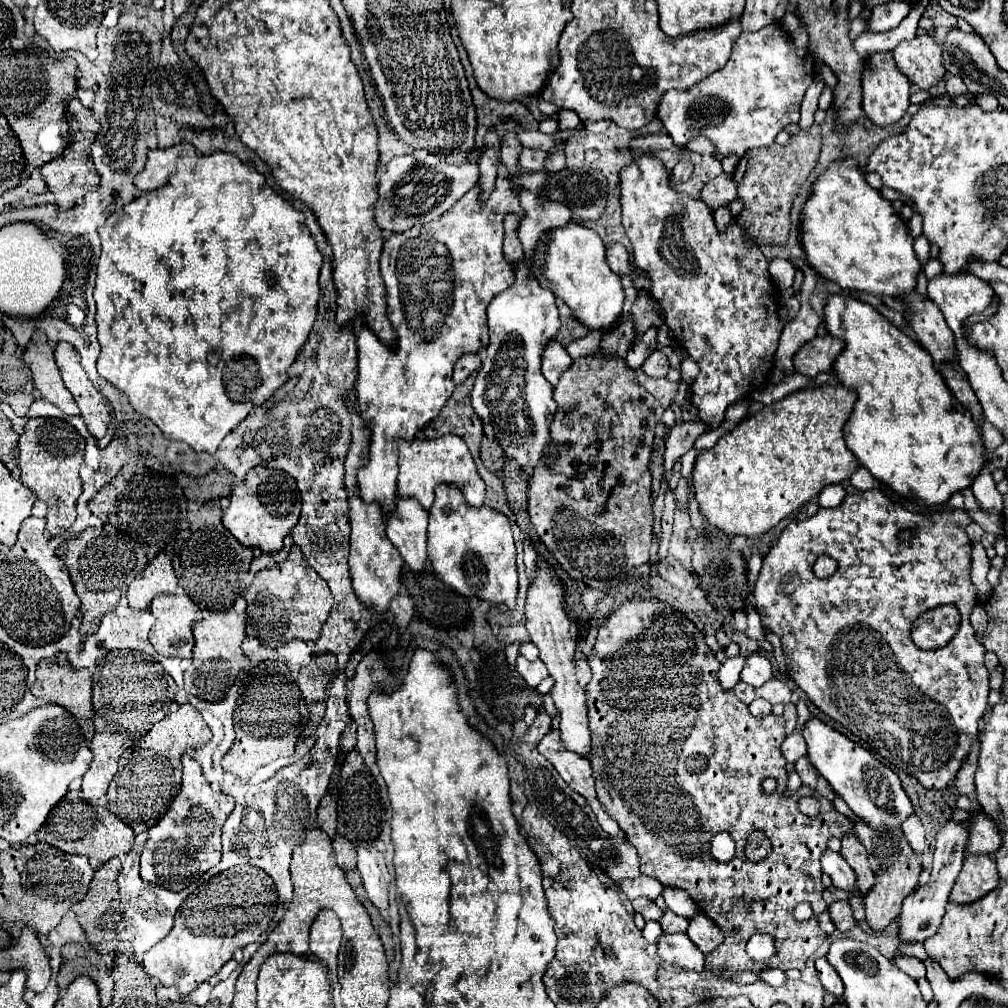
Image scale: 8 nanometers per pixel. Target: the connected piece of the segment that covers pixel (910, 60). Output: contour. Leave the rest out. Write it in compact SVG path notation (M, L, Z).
M918 34L910 42L900 42L892 54L902 74L920 90L928 90L946 74L942 48L930 34Z

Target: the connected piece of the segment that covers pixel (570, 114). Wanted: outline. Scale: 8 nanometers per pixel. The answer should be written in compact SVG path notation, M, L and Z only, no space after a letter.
M560 110L558 112L558 122L560 122L560 128L576 128L580 126L580 118L574 110Z

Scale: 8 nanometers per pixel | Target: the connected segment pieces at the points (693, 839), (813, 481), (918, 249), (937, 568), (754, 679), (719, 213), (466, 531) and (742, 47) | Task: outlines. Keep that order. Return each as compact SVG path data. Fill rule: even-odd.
M634 598L614 608L598 628L598 638L588 662L592 678L586 686L586 706L592 732L590 760L598 800L626 832L630 844L634 844L640 856L642 874L654 876L662 886L688 890L698 908L724 932L724 942L706 954L704 970L728 980L742 972L760 974L768 968L804 970L808 956L814 954L828 936L820 930L816 920L816 916L828 908L822 900L820 856L826 850L828 838L842 838L844 834L854 832L854 824L840 814L830 800L812 792L812 788L806 788L806 796L810 794L820 802L820 812L814 818L804 816L798 810L800 798L782 798L788 782L786 760L780 754L780 744L786 738L784 718L776 714L754 718L748 704L740 702L732 690L726 690L720 684L720 660L708 648L704 632L668 602ZM766 776L778 780L778 788L770 796L760 788ZM754 830L762 830L772 842L772 852L762 862L750 862L744 856L746 838ZM720 832L728 832L736 842L736 856L724 864L716 862L710 854L710 840ZM800 902L812 906L814 918L798 922L792 916ZM756 932L774 936L774 958L766 962L748 958L746 942Z
M842 384L836 386L808 386L788 394L770 412L748 416L732 432L722 436L714 448L702 450L696 456L692 470L694 498L706 520L730 536L756 538L772 530L780 520L798 510L810 498L816 498L828 484L838 484L858 468L858 460L846 448L842 428L852 414L856 394Z
M920 234L920 236L916 238L916 242L914 242L914 252L918 254L918 260L920 260L920 262L928 260L928 250L930 250L930 244L928 244L928 240Z
M866 490L866 492L856 492L854 496L846 496L842 500L840 506L836 508L820 508L812 518L804 520L804 522L792 522L780 536L778 544L770 548L770 552L764 556L762 562L762 570L760 576L756 580L756 588L754 588L754 604L762 616L762 624L768 626L774 634L780 636L782 646L784 646L784 654L786 654L786 662L788 662L788 674L790 678L808 694L808 698L830 718L834 718L838 724L842 724L846 730L850 730L854 736L862 738L862 742L866 742L876 754L880 754L882 758L886 758L890 764L894 764L896 768L904 770L906 774L914 776L924 788L930 790L944 790L948 786L950 780L954 780L956 772L962 768L964 760L970 754L972 742L978 738L978 720L982 718L986 704L988 704L988 680L990 680L990 672L984 666L984 646L978 642L974 628L970 626L970 612L976 606L978 600L978 592L976 586L970 580L970 570L972 570L972 544L970 538L966 534L966 526L972 522L972 516L968 514L968 510L962 508L954 508L954 510L944 510L938 512L936 516L918 516L908 512L906 508L890 508L892 500L882 492L882 490ZM902 528L912 528L914 530L914 538L906 544L900 544L896 540L898 532ZM820 556L828 556L834 558L838 562L838 568L832 576L828 578L818 578L812 570L816 558ZM940 604L954 604L960 614L962 614L962 624L960 630L956 632L954 640L950 640L950 644L946 644L944 648L938 648L934 652L926 652L922 648L918 648L912 638L910 638L910 624L926 610L936 608Z
M752 654L752 656L746 658L744 670L742 670L742 680L746 684L750 684L752 688L758 688L766 680L770 680L772 676L774 676L774 668L772 668L772 662L766 656Z
M726 206L718 208L718 210L714 212L714 222L716 222L716 228L718 228L720 232L724 232L724 230L732 224L732 214L730 214L730 210L728 210Z
M440 484L428 518L428 560L438 578L462 596L478 596L492 604L516 606L516 546L502 512L490 506L470 508L454 484Z
M770 24L752 34L742 32L728 64L706 80L684 92L666 92L658 104L658 118L678 146L704 136L718 146L718 160L730 154L742 158L750 148L772 146L780 130L800 120L800 102L812 82L814 56L798 50L778 24Z

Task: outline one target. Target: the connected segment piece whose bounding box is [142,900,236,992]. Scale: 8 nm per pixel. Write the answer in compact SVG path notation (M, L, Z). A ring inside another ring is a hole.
M184 900L176 910L170 934L144 954L142 966L146 968L146 974L152 976L152 982L162 980L166 988L180 988L180 992L190 992L192 988L198 988L198 984L210 980L232 958L236 952L236 938L214 938L202 920L202 910L204 908L200 900Z

